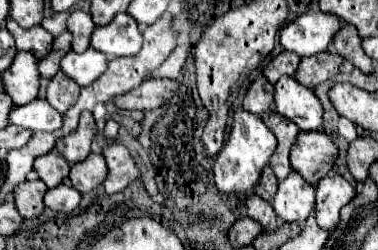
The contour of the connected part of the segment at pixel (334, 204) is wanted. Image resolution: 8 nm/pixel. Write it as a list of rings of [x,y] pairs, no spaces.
[[[325,176],[317,184],[317,206],[315,216],[317,224],[331,232],[339,224],[339,212],[357,196],[357,190],[343,176]]]

